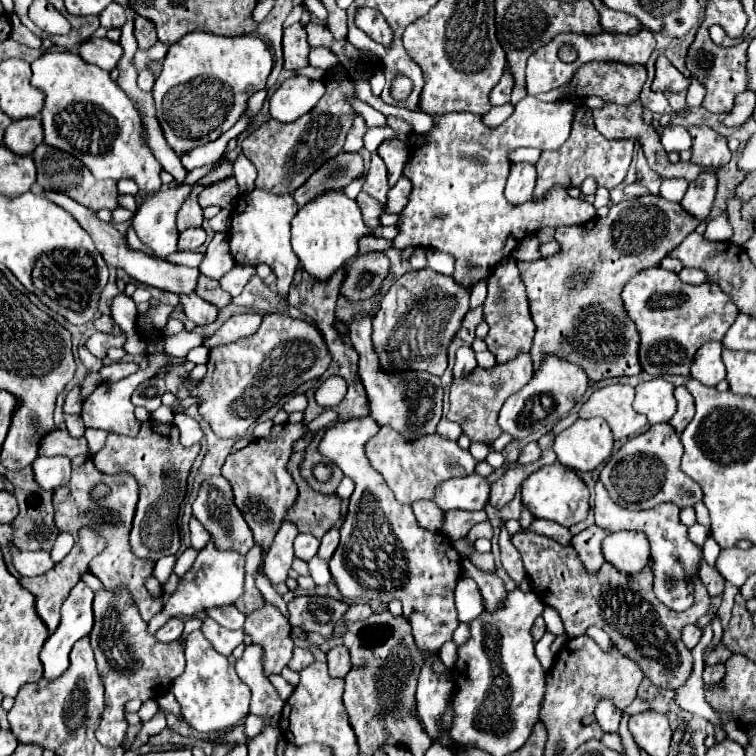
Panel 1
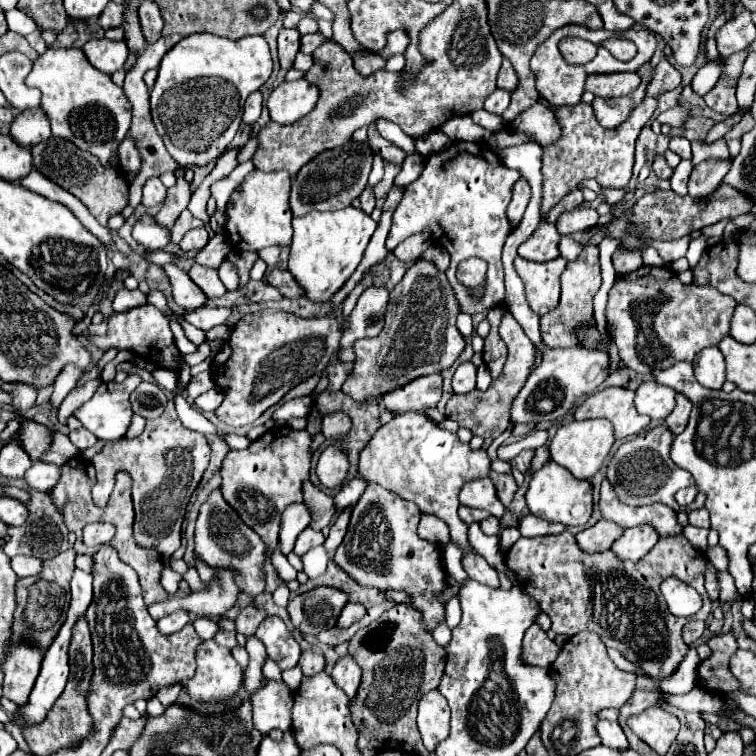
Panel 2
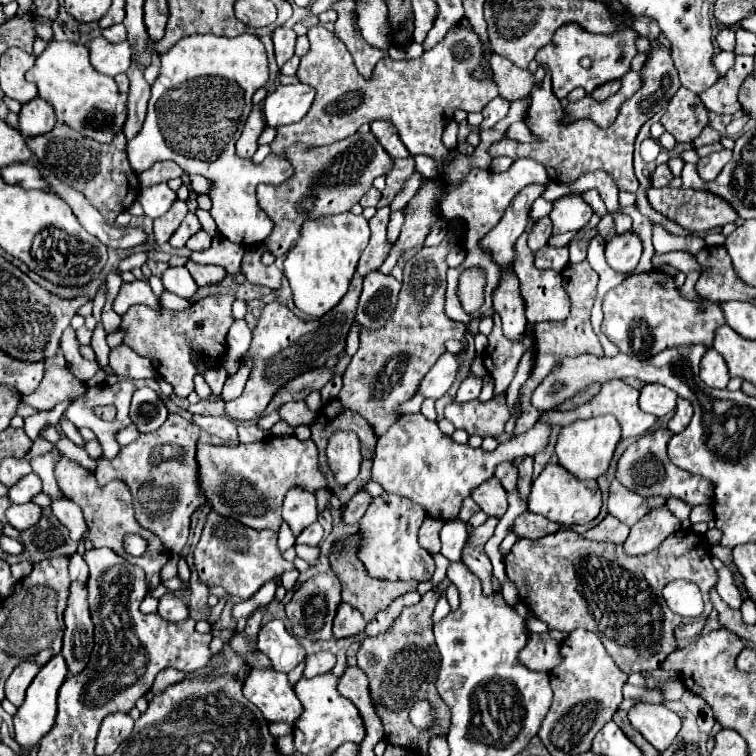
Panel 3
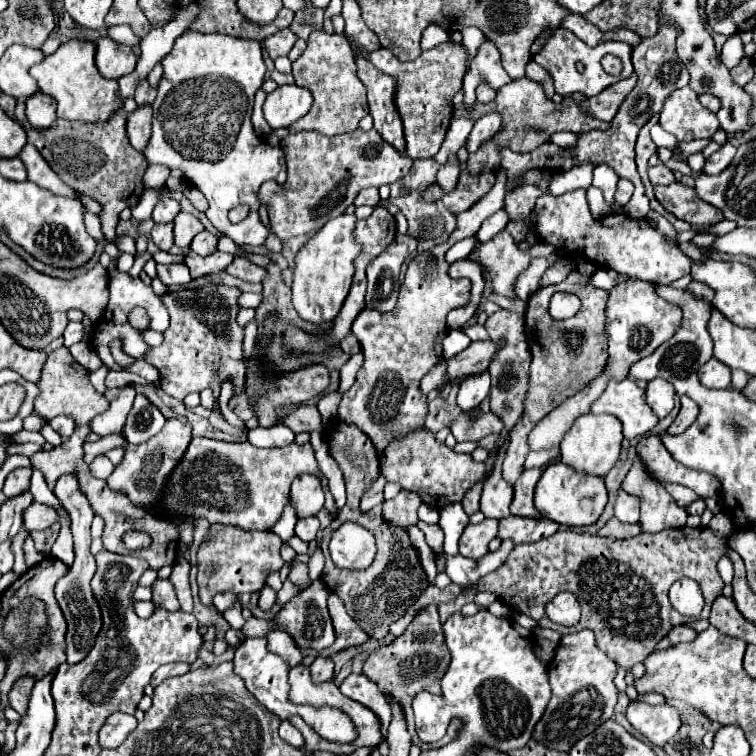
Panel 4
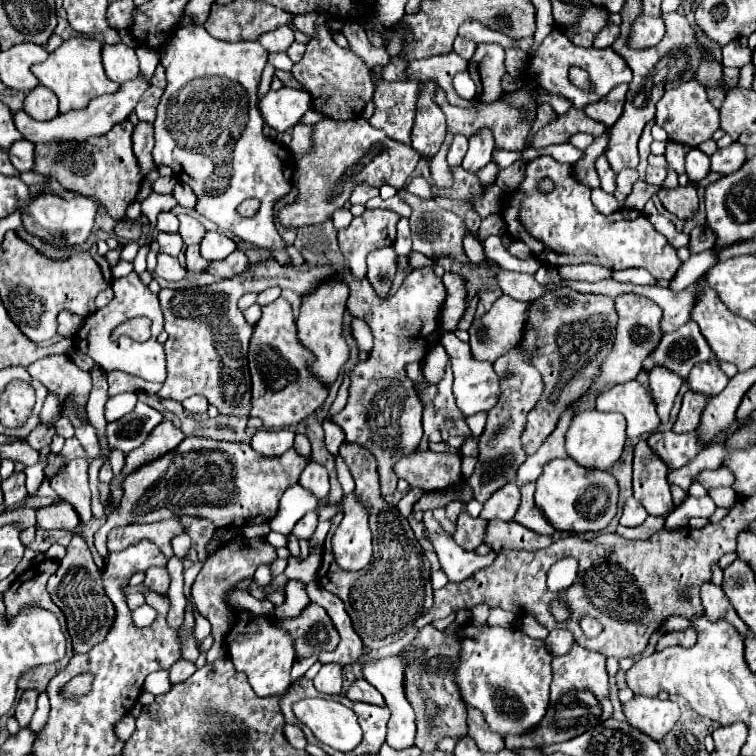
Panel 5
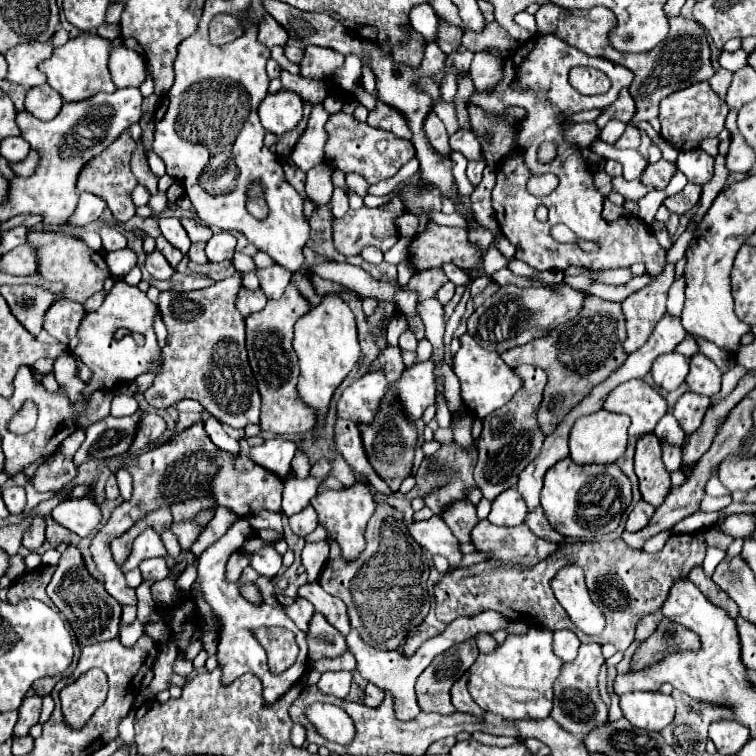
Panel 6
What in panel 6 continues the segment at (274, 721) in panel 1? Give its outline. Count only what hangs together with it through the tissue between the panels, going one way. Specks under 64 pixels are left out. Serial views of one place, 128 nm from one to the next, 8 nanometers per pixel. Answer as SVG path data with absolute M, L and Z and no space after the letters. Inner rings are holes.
M240 518L230 530L238 532L238 534L226 534L222 538L218 538L210 548L206 548L200 556L200 566L198 566L198 578L196 578L196 584L200 586L202 594L204 594L204 600L210 604L212 609L212 615L218 619L220 624L220 634L218 634L218 666L222 670L222 684L232 684L236 678L240 678L242 674L246 672L254 672L262 684L264 684L264 702L268 706L272 706L276 700L280 700L280 696L284 696L300 678L302 674L306 672L308 668L308 644L306 644L306 634L302 630L296 628L296 624L286 616L286 610L284 606L278 602L276 598L276 586L272 582L272 578L266 578L266 576L260 576L256 570L252 568L246 568L242 572L242 578L236 583L231 583L226 580L226 570L224 570L224 548L226 548L226 540L246 540L244 532L250 530L250 524L246 518ZM247 582L256 582L256 586L262 588L262 596L264 596L264 604L254 605L250 602L246 602L242 596L240 596L240 585ZM262 626L281 626L284 628L290 628L294 634L296 634L296 640L300 644L300 656L298 660L292 664L292 668L288 668L286 672L282 674L272 674L268 670L268 662L266 662L266 650L260 646L260 642L254 638L252 630L260 628Z

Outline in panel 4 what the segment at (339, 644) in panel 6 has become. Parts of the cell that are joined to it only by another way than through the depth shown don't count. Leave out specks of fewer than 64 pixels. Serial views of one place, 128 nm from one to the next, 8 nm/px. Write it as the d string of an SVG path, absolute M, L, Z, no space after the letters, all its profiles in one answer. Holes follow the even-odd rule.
M314 580L310 584L310 588L302 590L298 596L294 596L274 618L272 622L280 628L284 628L292 640L296 642L298 648L306 648L306 650L324 650L328 646L334 644L334 628L332 628L332 620L326 608L326 600L330 596L330 590L324 586L322 580ZM252 616L252 618L244 624L242 632L244 632L246 636L268 636L268 632L270 632L270 620L262 620L262 618L254 618L254 616Z

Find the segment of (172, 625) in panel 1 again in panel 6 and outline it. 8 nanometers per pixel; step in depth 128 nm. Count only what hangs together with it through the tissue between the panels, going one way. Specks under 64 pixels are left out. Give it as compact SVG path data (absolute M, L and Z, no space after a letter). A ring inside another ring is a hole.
M148 558L148 560L142 560L140 564L140 572L144 576L144 580L162 580L168 576L168 564L164 558Z

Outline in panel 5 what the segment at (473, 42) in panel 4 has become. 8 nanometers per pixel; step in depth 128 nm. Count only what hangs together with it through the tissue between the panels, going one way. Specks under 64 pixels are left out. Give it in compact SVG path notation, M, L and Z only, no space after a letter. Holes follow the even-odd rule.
M458 72L454 76L454 90L456 90L456 94L464 99L472 98L470 94L474 94L475 98L477 94L476 85L468 72Z

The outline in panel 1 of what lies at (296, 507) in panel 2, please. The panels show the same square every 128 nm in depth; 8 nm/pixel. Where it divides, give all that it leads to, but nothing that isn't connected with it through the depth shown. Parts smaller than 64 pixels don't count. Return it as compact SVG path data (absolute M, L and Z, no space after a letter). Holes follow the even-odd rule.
M284 522L282 528L278 530L272 542L272 548L264 560L264 572L272 582L284 582L288 578L286 574L292 566L292 558L294 558L292 542L296 534L298 534L298 528L292 522Z

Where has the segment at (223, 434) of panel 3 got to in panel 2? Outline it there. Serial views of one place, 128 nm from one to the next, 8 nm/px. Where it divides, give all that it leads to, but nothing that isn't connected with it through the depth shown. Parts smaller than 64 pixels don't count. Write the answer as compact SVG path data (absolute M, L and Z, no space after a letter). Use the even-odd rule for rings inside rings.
M176 396L174 404L176 404L176 412L178 412L178 416L180 416L180 420L182 420L182 424L186 428L196 430L196 432L202 432L202 434L216 434L218 436L216 426L202 412L198 412L192 404L188 404L186 398ZM234 432L226 434L226 436L224 436L224 440L228 442L228 446L230 446L232 450L242 450L242 448L246 448L246 446L250 444L246 436L240 436L240 434L234 434Z

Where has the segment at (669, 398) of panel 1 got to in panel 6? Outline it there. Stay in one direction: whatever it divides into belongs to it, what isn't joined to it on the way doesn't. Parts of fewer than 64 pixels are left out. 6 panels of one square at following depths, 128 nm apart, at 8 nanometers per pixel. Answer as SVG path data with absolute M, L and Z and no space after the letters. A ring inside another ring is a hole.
M678 352L658 356L658 360L652 364L652 378L656 386L664 390L676 390L688 374L688 362L690 360L686 356L680 356ZM666 414L666 416L658 422L654 434L656 434L662 442L666 442L666 444L676 444L676 446L680 446L680 448L684 446L684 440L686 440L686 432L680 428L678 420L674 420L672 414Z

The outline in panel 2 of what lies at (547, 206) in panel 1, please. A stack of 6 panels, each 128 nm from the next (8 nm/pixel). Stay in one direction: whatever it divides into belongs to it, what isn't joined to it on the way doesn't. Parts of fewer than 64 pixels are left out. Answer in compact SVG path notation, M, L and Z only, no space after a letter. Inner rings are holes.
M540 102L522 112L512 124L508 124L508 128L516 132L528 132L538 144L552 144L560 138L560 126L554 112ZM480 146L478 156L462 152L444 150L438 154L428 156L424 172L416 182L412 182L404 196L394 210L392 216L392 228L386 238L386 248L394 250L402 240L406 240L412 234L418 234L422 230L430 230L432 238L442 244L442 248L448 250L452 262L446 272L456 300L460 304L460 312L466 312L470 316L490 310L504 302L504 270L500 262L502 246L512 232L506 216L506 208L512 198L512 188L516 180L520 180L520 172L506 168L500 164L498 156L490 152L488 148ZM466 258L482 258L488 262L488 282L486 292L480 300L468 294L468 290L456 280L456 266Z

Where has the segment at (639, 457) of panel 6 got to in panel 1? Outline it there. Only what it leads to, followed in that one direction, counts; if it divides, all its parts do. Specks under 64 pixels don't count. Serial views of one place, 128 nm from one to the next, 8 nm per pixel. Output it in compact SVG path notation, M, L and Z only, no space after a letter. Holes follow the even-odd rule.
M614 532L602 542L604 558L624 574L636 574L650 560L650 544L644 532Z

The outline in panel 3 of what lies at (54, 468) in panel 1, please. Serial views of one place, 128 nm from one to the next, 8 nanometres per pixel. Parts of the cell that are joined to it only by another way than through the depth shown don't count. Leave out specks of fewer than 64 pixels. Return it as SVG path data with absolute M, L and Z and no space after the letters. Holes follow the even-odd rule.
M32 472L8 490L8 498L10 498L10 504L24 504L24 502L30 502L40 492L42 492L42 480Z

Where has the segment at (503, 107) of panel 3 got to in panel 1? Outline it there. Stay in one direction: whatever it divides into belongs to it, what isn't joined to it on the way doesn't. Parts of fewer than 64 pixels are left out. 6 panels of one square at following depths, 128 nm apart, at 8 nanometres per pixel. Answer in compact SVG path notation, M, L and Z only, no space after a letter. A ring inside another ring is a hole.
M506 72L502 76L502 80L492 88L490 92L490 104L492 106L502 106L502 104L508 104L510 102L510 92L512 92L512 86L514 86L514 78L512 78L512 72Z

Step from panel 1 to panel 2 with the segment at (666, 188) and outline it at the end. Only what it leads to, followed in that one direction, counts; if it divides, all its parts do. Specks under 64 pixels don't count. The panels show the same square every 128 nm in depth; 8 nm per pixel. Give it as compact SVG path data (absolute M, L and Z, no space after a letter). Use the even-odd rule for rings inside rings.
M682 159L682 162L678 164L678 168L674 170L672 178L670 178L672 190L674 190L676 194L680 194L680 196L688 194L686 184L688 184L688 176L690 176L690 172L692 172L692 164L690 164L690 160Z

